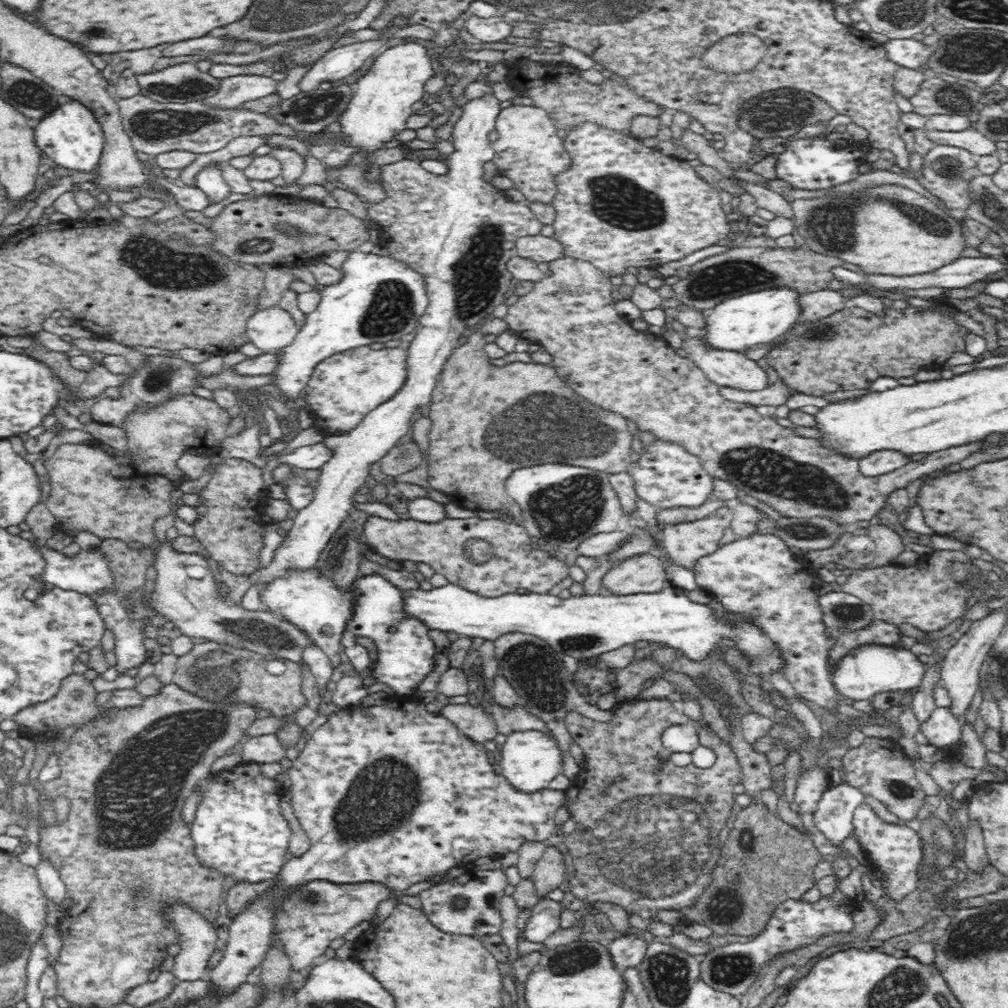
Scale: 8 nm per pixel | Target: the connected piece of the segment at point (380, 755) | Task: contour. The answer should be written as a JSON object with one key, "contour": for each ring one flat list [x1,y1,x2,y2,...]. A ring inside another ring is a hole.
{"contour":[[390,696,390,704,388,706,372,706,370,707,363,707,359,704,356,704,355,706,352,706,352,710,342,710,341,708,331,708,330,709,330,716,328,718,328,721,321,727,319,727,317,730,312,732,312,735,310,736,310,740,308,740,306,747,303,751,299,752,298,758,295,759,295,761,292,762,292,766,290,770,288,771,290,780,291,780,291,788,288,792,291,794,290,798,290,804,292,805,292,808,294,809,294,814,296,815,296,818,299,820,299,824,302,826,302,829,304,832,306,832,306,835,308,836,308,839,310,839,311,845,310,850,304,854,302,857,294,857,289,858,286,864,283,865,283,868,281,869,281,872,277,876,279,887,275,889,274,893,271,893,270,896,263,896,259,897,258,900,254,901,254,904,247,905,247,908,242,910,242,913,240,913,234,920,231,921,231,925,229,926,229,939,226,946,226,951,223,953,224,958,222,958,222,961,216,968,211,970,211,973,208,975,208,979,211,980,211,984,213,984,213,988,217,990,218,992,218,999,221,999,222,996,229,995,230,992,234,992,238,986,241,986,241,984,246,983,246,976,251,973,251,971,260,966,262,963,262,960,265,960,266,953,269,951,269,944,270,944,270,934,273,932,274,927,274,908,275,908,275,898,274,896,286,896,286,894,290,891,292,891,294,888,298,888,299,884,305,884,310,883,310,880,329,880,330,883,334,884,354,884,354,883,365,883,374,881,376,883,380,883,383,886,387,886,387,888,390,888,391,891,406,891,409,889,413,884,416,884,417,882,421,882,424,880,431,880,432,877,441,877,444,876,448,872,448,870,456,867,463,866,464,864,468,864,470,862,475,862,481,857,491,857,494,858,494,854,502,854,505,855,510,852,516,852,518,853,518,850,520,850,520,846,524,846,526,842,543,842,550,838,553,834,553,831,555,830,555,814,556,811,561,806,566,806,567,804,567,796,565,795,565,791,560,790,552,790,549,787,542,788,541,790,538,790,536,792,519,792,518,790,515,790,511,786,509,782,507,782,507,779,505,776,503,776,500,773,495,772,494,766,490,763,491,761,491,754,485,749,483,743,477,743,476,741,473,741,469,736,466,736,462,731,458,730,452,722,450,722,444,715,442,716,436,716,436,714,430,714,430,712,426,712,424,710,424,706,422,704,418,704,418,710,416,712,412,712,412,710,404,710,404,706,402,706,402,702,398,702,399,698,408,698,408,697,398,697,398,696]]}

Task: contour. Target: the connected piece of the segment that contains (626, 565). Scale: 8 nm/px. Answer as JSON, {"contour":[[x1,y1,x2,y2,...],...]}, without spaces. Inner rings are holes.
{"contour":[[650,553,634,555,614,565,602,581,611,594,628,595,660,592,670,582,664,562]]}

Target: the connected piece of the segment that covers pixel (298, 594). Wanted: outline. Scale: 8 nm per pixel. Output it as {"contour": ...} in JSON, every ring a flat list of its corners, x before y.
{"contour":[[314,566,311,569,292,571,288,576,272,580,272,584,266,590,262,590,262,602,268,606,268,610,274,612,274,615,302,629,302,632,328,655,333,669,341,667,340,639,345,632,346,624,353,616,352,592,342,594,332,580,322,577,318,568]]}

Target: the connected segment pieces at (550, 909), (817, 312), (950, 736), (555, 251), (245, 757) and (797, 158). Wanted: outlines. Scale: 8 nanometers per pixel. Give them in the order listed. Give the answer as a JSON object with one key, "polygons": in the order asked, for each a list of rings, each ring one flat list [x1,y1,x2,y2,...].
{"polygons":[[[541,899,531,910,524,936,530,942,544,942,560,927,560,916,564,907,561,902]],[[826,289,798,296,801,305,800,318,797,322,811,323,826,318,834,312,851,305,850,301,833,289]],[[936,707,929,719,922,724,922,740,930,744,930,748,948,749,957,746,961,736,962,720,950,712,949,708]],[[540,235,523,236,516,240,516,250,522,258,536,262,552,262,565,256,562,244,554,237]],[[274,733,250,737,243,744,242,761,246,763,268,764,280,762,286,756,286,749,280,745]],[[810,136,805,138,798,138,787,140,783,144,784,152,778,154,776,164,774,164,774,171,776,171,776,178,787,182,792,188,798,190,826,190,833,188,837,184,844,184,845,182,852,182,862,174,858,167,867,162,867,153,869,149,874,148,870,142,853,141,845,146,840,145,834,141,830,141,826,136]]]}

